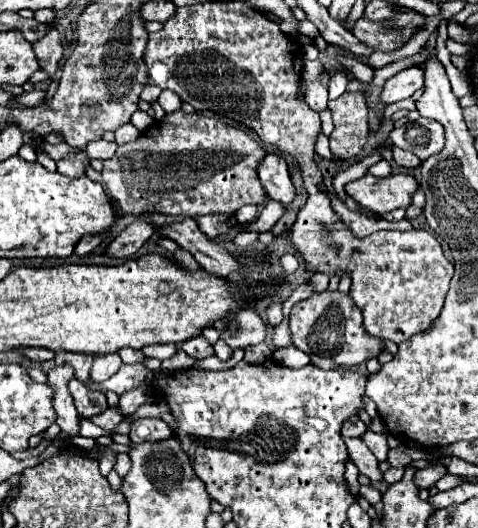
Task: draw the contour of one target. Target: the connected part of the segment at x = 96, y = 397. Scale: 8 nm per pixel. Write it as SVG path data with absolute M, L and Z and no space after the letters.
M80 383L80 387L70 387L70 393L74 397L74 405L76 405L80 417L84 417L84 419L92 417L92 415L98 415L98 413L104 413L108 409L104 393L92 391L88 387L82 387L82 383Z

